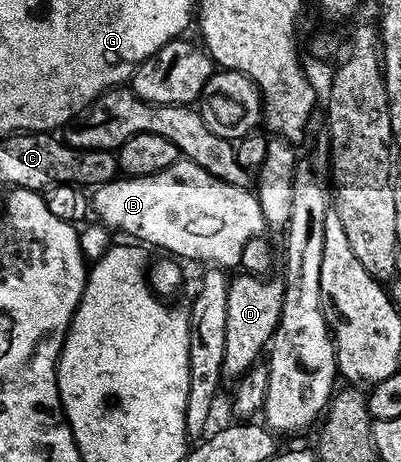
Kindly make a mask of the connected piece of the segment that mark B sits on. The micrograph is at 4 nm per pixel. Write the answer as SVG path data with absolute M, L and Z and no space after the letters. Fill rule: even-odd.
M179 160L171 164L171 168L146 178L121 176L96 187L91 194L91 210L95 218L97 214L96 221L110 232L122 230L125 234L134 234L138 238L134 239L146 247L158 246L166 255L176 256L181 260L190 258L193 262L209 262L205 264L212 264L217 268L240 267L247 240L260 238L267 230L259 200L252 189L227 184L211 176L211 172L199 168L199 164L188 160Z

